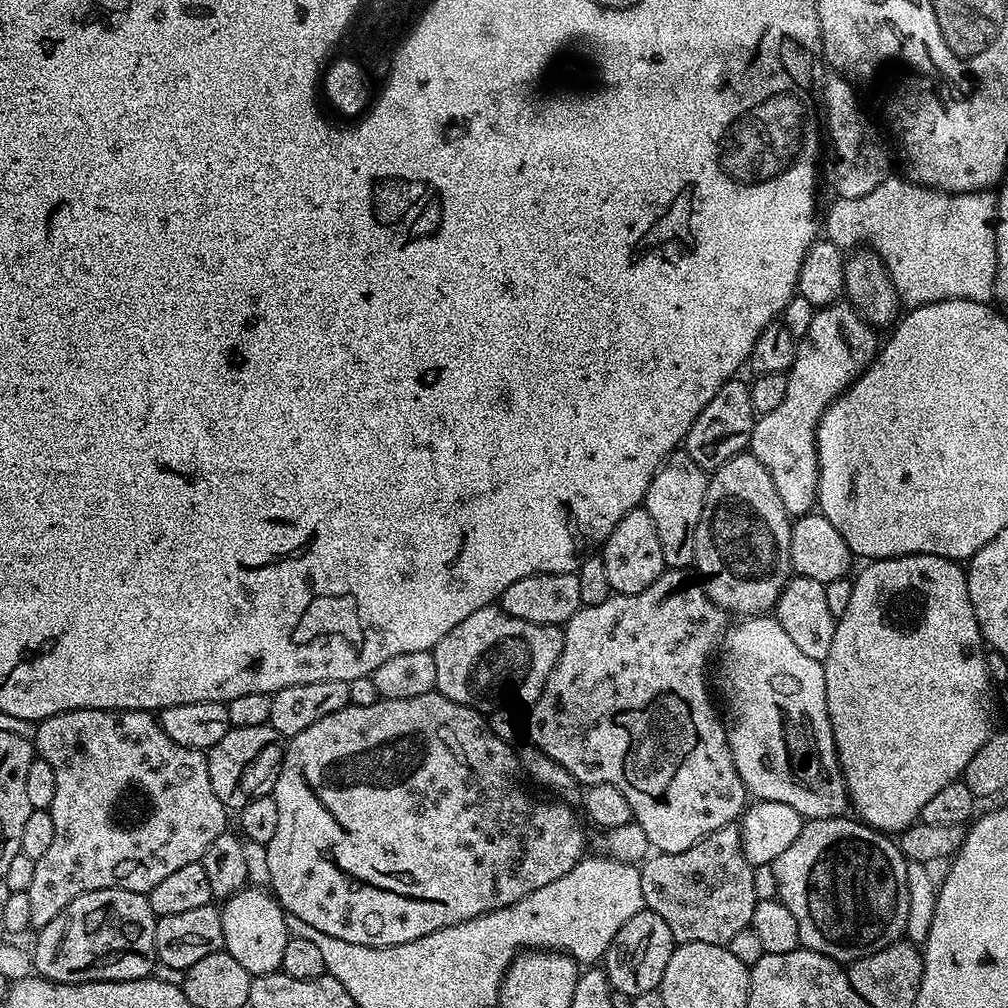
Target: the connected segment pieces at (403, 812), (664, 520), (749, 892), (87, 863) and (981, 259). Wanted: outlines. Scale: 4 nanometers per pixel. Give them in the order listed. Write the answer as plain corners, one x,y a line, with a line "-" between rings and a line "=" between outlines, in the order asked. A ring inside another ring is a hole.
433,691
401,700
378,699
374,706
349,704
334,714
326,714
326,718
318,718
314,726
306,726
302,734
287,741
274,789
278,804
278,828
274,838
266,845
266,866
270,866
268,884
271,891
288,916
302,918
306,926
314,926
314,930
322,930
322,934
330,934
330,938
342,938
342,942
354,942
358,946
371,948
398,946
414,942
414,938
434,934
434,930
502,910
526,898
526,894
534,894
534,890
554,882
554,878
570,874
577,862
585,859
584,828
575,810
563,799
552,798
548,801
535,796
524,785
522,760
515,747
498,738
490,730
487,719
480,715
477,709
=
673,450
669,456
664,457
664,463
650,482
642,507
648,511
650,518
654,518
654,530
658,530
658,542
662,542
662,558
669,569
688,570
693,567
696,558
694,538
698,530
698,518
702,518
709,479
709,473
702,466
698,466
698,462
694,462
688,452
=
739,823
727,824
706,834
706,838
694,842
694,846
678,854
656,852
649,855
639,865
644,907
666,921
666,926
670,926
670,934
674,934
677,944
710,942
728,946
734,936
743,928
749,927
752,922
757,902
754,894
753,867
742,850
=
83,708
54,714
50,718
39,721
35,728
34,748
38,756
53,767
55,793
50,807
54,818
54,843
46,849
46,854
42,854
42,858
35,860
34,878
31,879
27,891
30,898
30,922
33,929
39,930
50,922
54,922
54,918
58,918
58,914
62,914
62,910
66,910
66,906
74,902
74,898
82,894
90,894
94,890
121,888
131,892
148,893
154,886
158,886
158,882
162,882
162,878
174,874
174,870
179,870
181,866
199,864
207,848
210,847
210,842
214,842
214,838
218,838
218,834
222,834
229,827
229,809
225,808
222,802
218,802
218,794
214,794
214,786
210,786
207,755
199,748
178,746
168,737
166,730
162,730
159,719
153,713
111,708
=
904,178
900,184
900,272
892,272
892,281
898,290
901,301
908,306
933,304
943,300
973,300
987,304
994,296
996,278
996,196
991,191
979,192
941,192
939,188
925,188
911,178

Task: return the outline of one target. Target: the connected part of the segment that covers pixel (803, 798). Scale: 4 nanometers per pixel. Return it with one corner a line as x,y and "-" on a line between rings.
753,614
747,618
739,621
741,624
733,623
731,627
725,631
724,639
721,640
718,649
718,660
720,656
720,688
724,691
724,708
722,704
722,712
726,717
726,731
728,734
728,745
730,746
730,754
734,758
734,766
738,770
738,774
742,778
745,788
756,800
769,800
770,802
786,802
786,806
791,806
794,810
798,810
798,814
803,816
805,821
821,820
822,818
834,818
835,816
845,815
850,808
850,797
848,795
848,787
844,781
844,767
840,765
840,759
838,758
838,750
836,749
836,743
834,742
834,730
832,729
832,723
830,722
830,714
828,713
828,703
826,702
826,678
824,677
824,665
821,661
809,658
804,651
796,645
786,634
786,630
782,630
782,626
777,622
775,615
772,614

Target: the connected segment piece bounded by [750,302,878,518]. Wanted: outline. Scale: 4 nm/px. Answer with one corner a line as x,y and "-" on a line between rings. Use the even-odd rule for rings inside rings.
837,302
828,304
824,308
817,308
814,319
810,321
810,327
806,329
806,334
799,337
796,353
794,354
794,362
788,369
788,381
786,382
786,395
782,397
782,402
776,409
770,410
770,414
756,417
756,425
752,431
752,442
750,451
754,458
758,458
758,462
762,462
762,466
766,466
766,470
770,474
770,478
774,481
774,487
778,490
778,498
782,498
782,506
788,511
789,517
795,518
804,516
808,512
813,511
817,507
816,495
818,494
818,454
816,453
816,427
820,424
820,419
824,411
832,405
833,400
837,400
840,395
856,381
868,367
872,365
872,360
878,351
878,340
876,344
877,329
868,324
858,313
855,308
847,302

